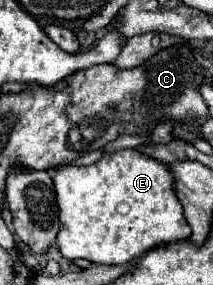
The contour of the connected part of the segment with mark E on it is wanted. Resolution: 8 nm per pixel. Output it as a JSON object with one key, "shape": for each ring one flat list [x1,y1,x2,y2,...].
{"shape":[[131,148,105,154,93,166,57,168,53,176,53,186,57,194,57,204,59,204,61,230,57,234,57,244,61,254,67,260,83,258,93,264,125,264,125,262,137,260,139,256,143,256,145,252,149,252,159,244,189,238,191,228,183,216,181,202,173,192,171,178,173,176,167,164,147,158,141,152]]}

